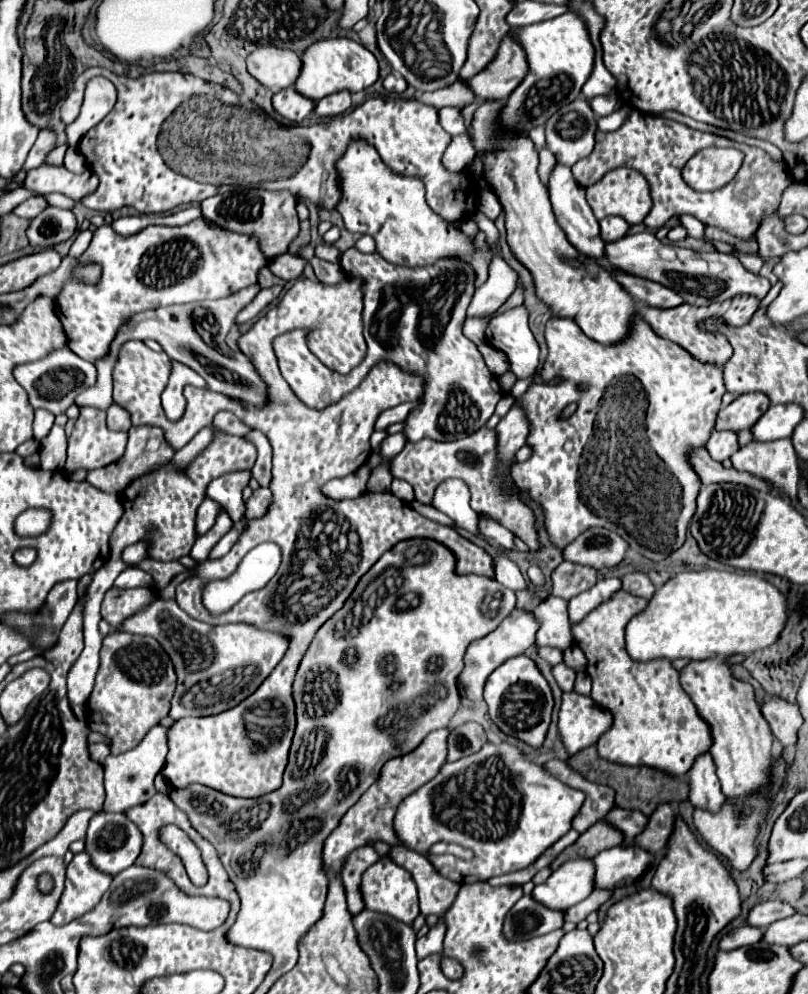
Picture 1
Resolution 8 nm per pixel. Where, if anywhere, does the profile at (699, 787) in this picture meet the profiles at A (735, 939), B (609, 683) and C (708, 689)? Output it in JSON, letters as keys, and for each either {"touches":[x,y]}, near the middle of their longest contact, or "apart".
{"A":"apart","B":{"touches":[695,760]},"C":{"touches":[716,774]}}

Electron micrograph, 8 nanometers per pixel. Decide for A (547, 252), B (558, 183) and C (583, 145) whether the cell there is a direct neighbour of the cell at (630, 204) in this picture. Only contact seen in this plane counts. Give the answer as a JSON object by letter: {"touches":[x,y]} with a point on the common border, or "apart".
{"A":"apart","B":{"touches":[590,206]},"C":"apart"}

